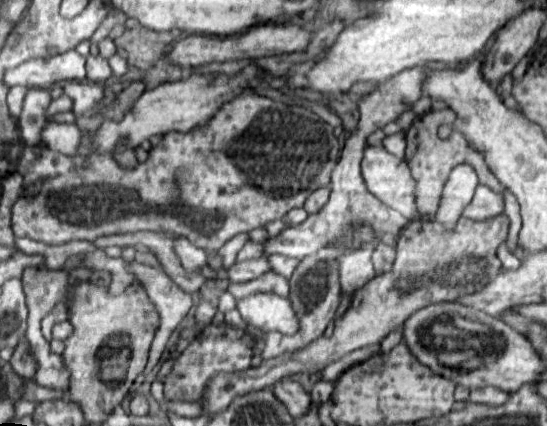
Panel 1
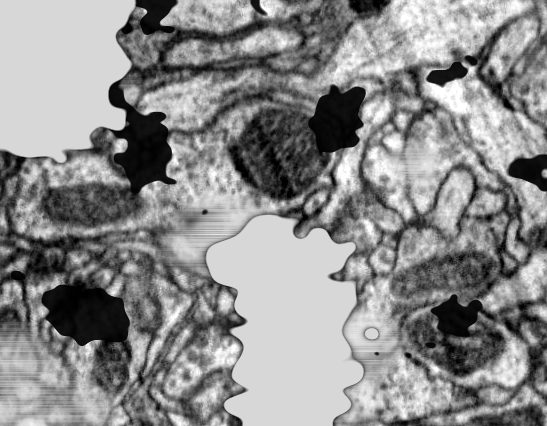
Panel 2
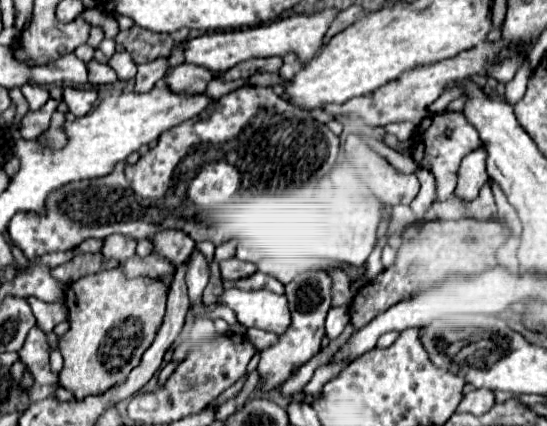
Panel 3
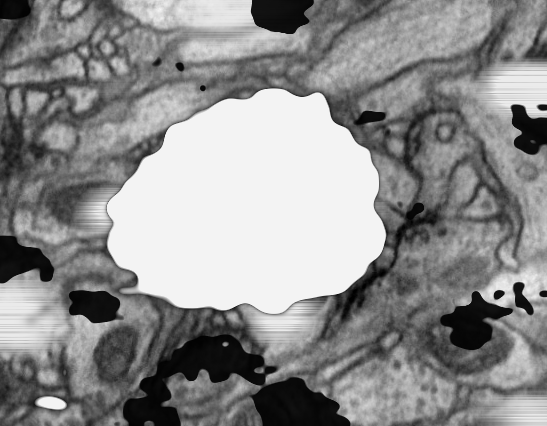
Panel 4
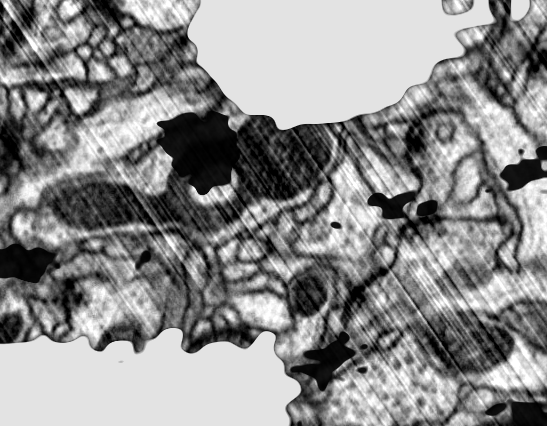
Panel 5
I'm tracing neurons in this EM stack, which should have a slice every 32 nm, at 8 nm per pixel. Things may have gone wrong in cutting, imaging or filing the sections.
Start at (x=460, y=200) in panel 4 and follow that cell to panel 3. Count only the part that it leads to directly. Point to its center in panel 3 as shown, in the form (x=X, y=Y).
(x=472, y=173)

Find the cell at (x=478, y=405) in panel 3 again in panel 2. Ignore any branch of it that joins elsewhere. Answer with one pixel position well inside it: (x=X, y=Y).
(x=491, y=394)

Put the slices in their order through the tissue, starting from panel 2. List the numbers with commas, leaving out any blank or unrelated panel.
2, 1, 4, 5, 3

